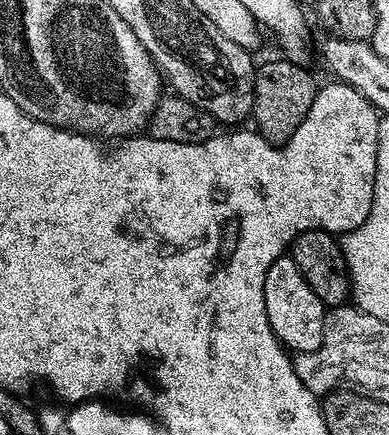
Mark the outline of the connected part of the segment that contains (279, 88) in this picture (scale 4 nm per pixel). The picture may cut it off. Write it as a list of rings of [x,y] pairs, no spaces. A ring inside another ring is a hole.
[[[271,60],[268,64],[259,64],[255,70],[255,97],[252,99],[254,127],[259,135],[276,146],[286,144],[288,138],[301,126],[309,106],[313,106],[317,83],[297,64],[289,60]]]

